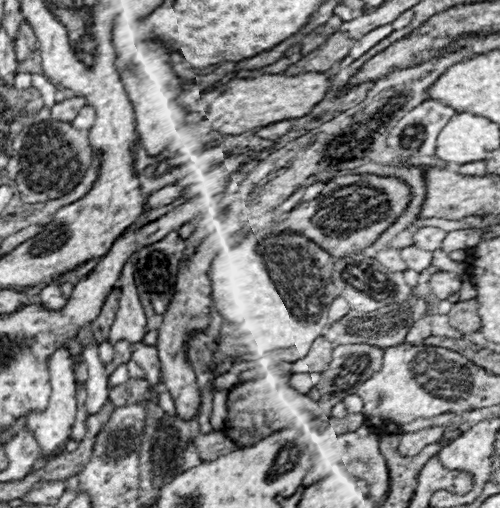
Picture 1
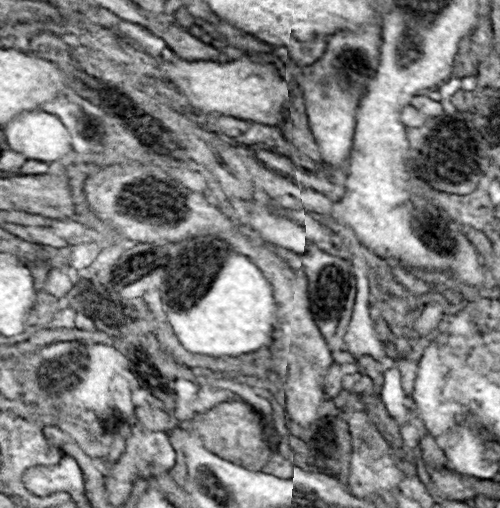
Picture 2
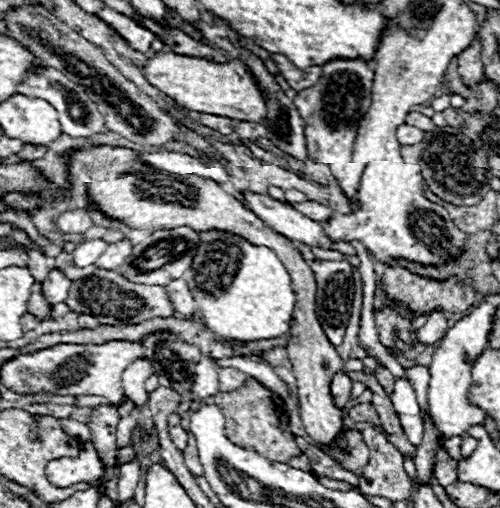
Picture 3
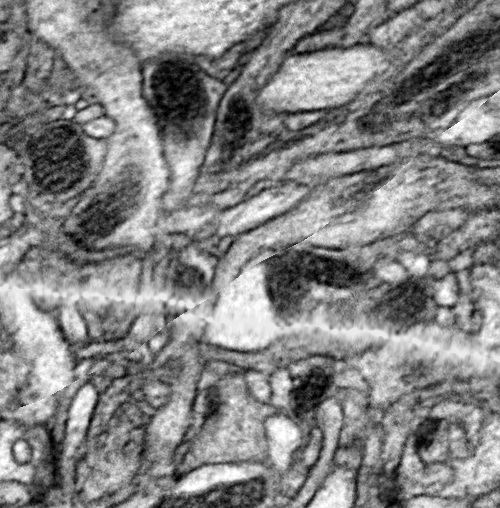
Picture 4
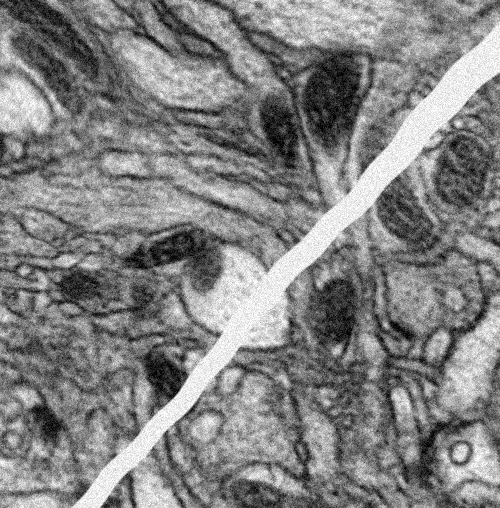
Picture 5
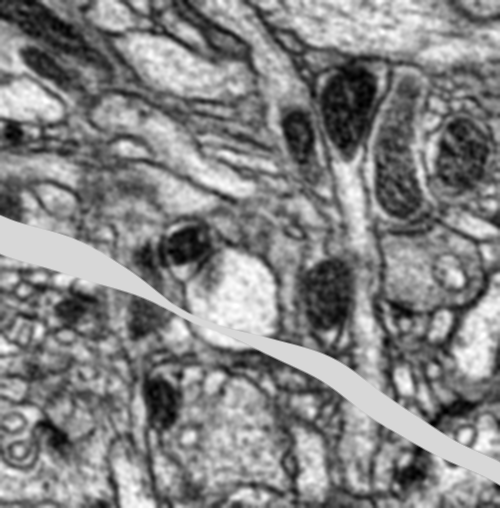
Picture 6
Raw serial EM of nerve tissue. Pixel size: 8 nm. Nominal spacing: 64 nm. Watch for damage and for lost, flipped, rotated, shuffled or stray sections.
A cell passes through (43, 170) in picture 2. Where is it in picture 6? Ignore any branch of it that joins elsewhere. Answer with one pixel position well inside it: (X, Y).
(61, 131)

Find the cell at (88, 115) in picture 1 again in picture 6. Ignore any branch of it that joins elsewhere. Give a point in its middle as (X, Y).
(431, 122)

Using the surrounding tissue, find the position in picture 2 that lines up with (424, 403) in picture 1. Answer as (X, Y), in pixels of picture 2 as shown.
(80, 399)

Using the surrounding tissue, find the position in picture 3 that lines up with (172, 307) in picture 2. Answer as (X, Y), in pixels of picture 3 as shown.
(199, 292)

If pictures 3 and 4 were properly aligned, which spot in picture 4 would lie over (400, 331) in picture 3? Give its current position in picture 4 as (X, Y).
(107, 322)

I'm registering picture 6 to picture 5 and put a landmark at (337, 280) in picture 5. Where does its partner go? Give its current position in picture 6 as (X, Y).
(331, 260)

